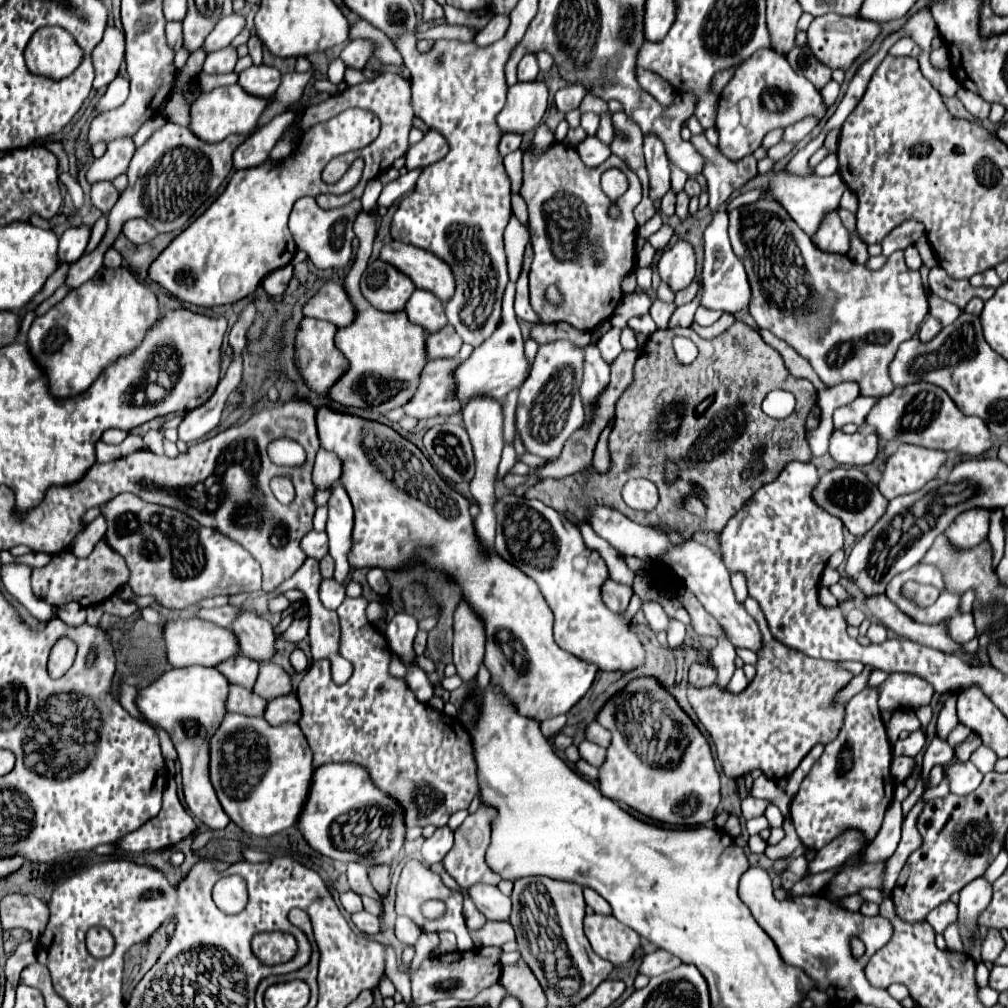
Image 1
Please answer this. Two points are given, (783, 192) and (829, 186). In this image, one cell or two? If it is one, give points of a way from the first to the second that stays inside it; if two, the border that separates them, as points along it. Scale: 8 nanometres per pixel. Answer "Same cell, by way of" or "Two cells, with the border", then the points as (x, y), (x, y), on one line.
Same cell, by way of (806, 189)

